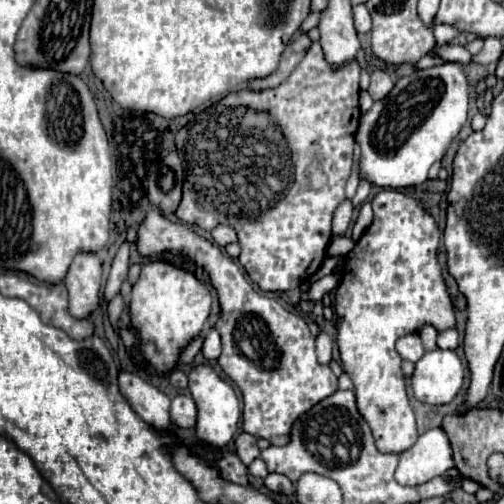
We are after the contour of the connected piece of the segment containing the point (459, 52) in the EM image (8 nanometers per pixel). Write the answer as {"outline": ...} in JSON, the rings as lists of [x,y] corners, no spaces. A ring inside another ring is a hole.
{"outline":[[[445,45],[445,47],[437,49],[437,53],[445,61],[471,61],[471,53],[461,45]]]}

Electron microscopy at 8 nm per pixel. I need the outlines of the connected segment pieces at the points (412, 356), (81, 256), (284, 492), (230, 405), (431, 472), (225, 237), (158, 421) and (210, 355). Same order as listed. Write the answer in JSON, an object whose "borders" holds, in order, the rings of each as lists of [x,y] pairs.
{"borders":[[[[415,333],[415,335],[405,335],[405,337],[401,337],[399,341],[397,341],[397,351],[399,351],[399,355],[403,357],[403,359],[407,359],[407,361],[413,361],[413,363],[417,363],[421,357],[423,357],[423,345],[421,345],[421,339],[419,339],[419,335]]],[[[81,251],[73,257],[73,263],[65,275],[69,311],[73,317],[89,317],[89,313],[99,305],[101,271],[101,259],[97,253]]],[[[277,473],[265,477],[265,487],[281,497],[291,497],[295,493],[295,485],[285,475],[277,475]]],[[[197,365],[191,369],[189,391],[191,391],[193,401],[197,405],[197,427],[195,427],[197,437],[201,441],[209,443],[211,447],[225,447],[233,439],[233,435],[237,431],[239,417],[241,417],[237,393],[211,365]]],[[[443,429],[423,433],[417,443],[401,453],[395,479],[401,485],[421,485],[453,467],[449,439]]],[[[217,225],[217,227],[211,231],[211,235],[213,235],[213,239],[215,239],[215,243],[217,243],[219,247],[225,247],[225,245],[237,241],[237,233],[235,233],[229,225]]],[[[119,373],[119,391],[127,397],[135,413],[157,429],[171,429],[169,419],[169,397],[141,379],[137,373]]],[[[211,329],[205,337],[205,343],[203,343],[203,355],[205,359],[209,361],[215,361],[219,355],[221,355],[221,337],[217,333],[217,329]]]]}

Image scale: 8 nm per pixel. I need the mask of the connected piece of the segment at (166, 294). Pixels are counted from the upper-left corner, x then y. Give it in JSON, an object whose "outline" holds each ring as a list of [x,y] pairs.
{"outline":[[[149,261],[143,265],[141,275],[131,291],[131,325],[141,333],[141,353],[159,373],[175,369],[179,351],[201,333],[209,311],[211,291],[191,271],[181,269],[169,261]]]}

